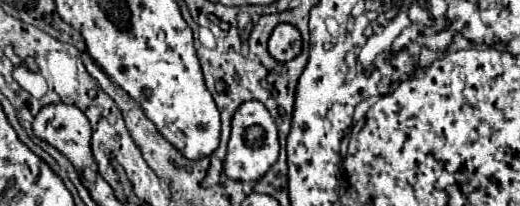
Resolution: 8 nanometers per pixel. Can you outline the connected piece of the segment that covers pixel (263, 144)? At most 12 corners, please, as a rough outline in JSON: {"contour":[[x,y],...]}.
{"contour":[[258,100],[240,104],[224,172],[256,182],[278,160],[278,128]]}

